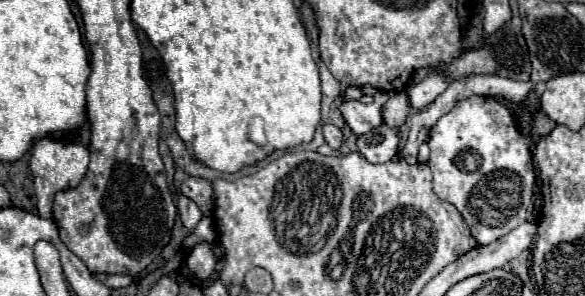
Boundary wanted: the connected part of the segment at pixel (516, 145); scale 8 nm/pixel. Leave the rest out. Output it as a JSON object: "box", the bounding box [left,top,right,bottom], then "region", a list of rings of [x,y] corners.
{"box":[429,95,535,245],"region":[[[473,95],[443,115],[429,133],[433,191],[455,205],[477,245],[489,245],[527,221],[535,193],[535,167],[525,137],[517,131],[511,109],[497,99]]]}

